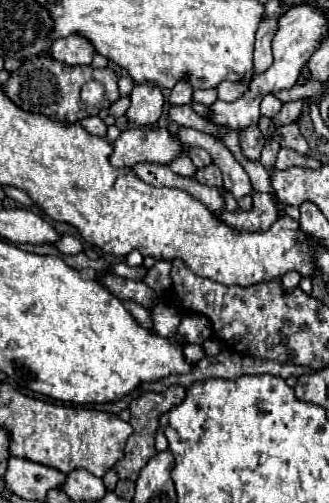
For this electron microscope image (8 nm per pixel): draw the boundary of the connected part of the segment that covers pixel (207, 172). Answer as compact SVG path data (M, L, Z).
M209 165L209 167L203 167L197 171L195 179L203 185L215 185L219 189L223 189L223 181L221 181L221 171L215 167L215 165Z

